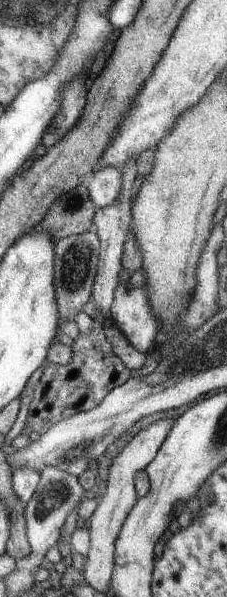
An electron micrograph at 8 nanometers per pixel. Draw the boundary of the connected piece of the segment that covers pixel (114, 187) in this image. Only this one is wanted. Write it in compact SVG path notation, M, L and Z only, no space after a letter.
M104 167L100 171L93 171L93 175L88 186L90 199L100 208L116 201L122 189L122 173L119 168Z

